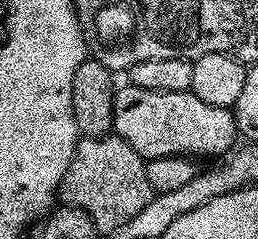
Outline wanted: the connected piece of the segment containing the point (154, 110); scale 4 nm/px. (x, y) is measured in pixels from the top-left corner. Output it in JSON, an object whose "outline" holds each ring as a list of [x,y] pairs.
{"outline":[[[131,84],[113,93],[114,120],[112,128],[115,137],[126,140],[134,152],[147,160],[150,158],[165,158],[166,156],[197,156],[196,154],[221,154],[227,155],[237,145],[238,131],[236,128],[236,115],[227,106],[206,104],[206,100],[198,100],[191,90],[182,92],[150,92],[146,88],[138,88]]]}

